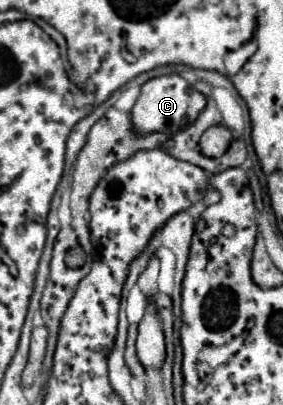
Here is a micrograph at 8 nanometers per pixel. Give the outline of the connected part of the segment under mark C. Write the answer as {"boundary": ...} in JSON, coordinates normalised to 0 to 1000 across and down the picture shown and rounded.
{"boundary":[[[633,183],[555,188],[555,193],[534,193],[527,202],[512,202],[498,217],[498,237],[463,272],[470,316],[491,331],[519,331],[519,326],[611,331],[611,326],[654,321],[668,306],[689,301],[689,291],[710,281],[724,257],[731,257],[724,237],[710,227],[696,227],[647,188],[633,188]]]}

